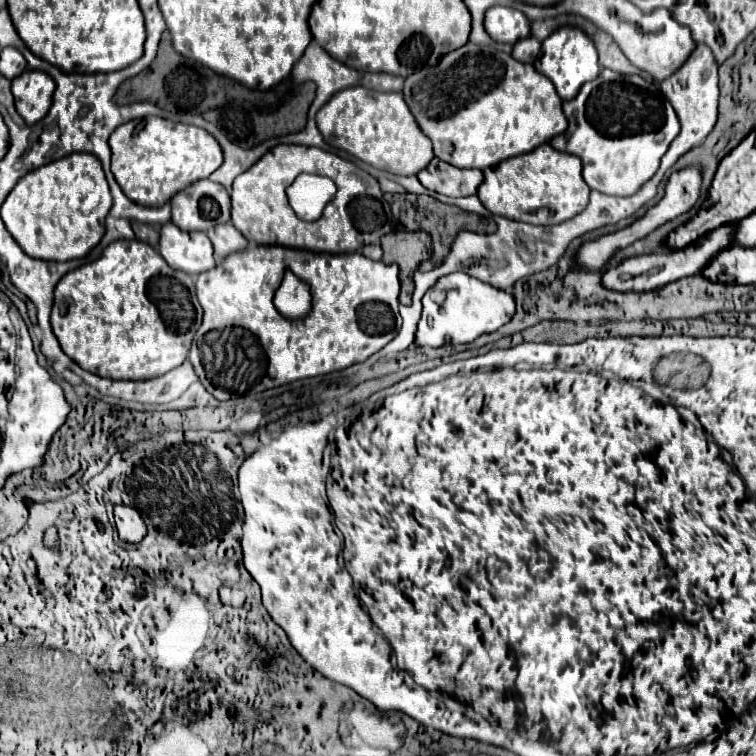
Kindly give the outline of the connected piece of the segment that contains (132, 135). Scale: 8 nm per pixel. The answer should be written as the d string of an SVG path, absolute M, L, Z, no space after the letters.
M146 116L144 120L138 128L136 120L130 120L118 126L110 136L112 174L122 192L136 204L162 206L180 192L180 188L188 188L194 180L208 178L222 164L220 144L204 128L158 116Z

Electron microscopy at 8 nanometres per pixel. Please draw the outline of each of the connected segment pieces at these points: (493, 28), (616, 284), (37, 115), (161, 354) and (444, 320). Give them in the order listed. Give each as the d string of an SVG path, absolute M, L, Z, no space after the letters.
M494 6L486 12L484 18L486 32L496 40L496 42L508 42L516 44L518 40L530 36L530 20L514 8L504 8L504 6Z
M720 226L712 232L708 232L706 236L702 236L700 240L696 240L694 244L682 248L682 250L670 250L670 252L658 252L654 256L634 256L628 260L622 260L618 266L608 268L602 274L602 286L614 292L646 292L646 290L658 290L674 280L686 278L686 276L694 276L698 274L718 252L722 252L722 248L732 246L730 244L730 232L734 232L734 226Z
M24 70L18 78L12 80L12 94L18 114L28 126L42 120L52 104L54 80L40 70Z
M116 240L112 242L102 258L98 258L96 262L90 262L82 268L76 268L72 272L68 272L56 286L56 292L54 292L54 308L52 308L52 330L62 346L62 350L78 362L80 368L92 372L92 374L98 374L102 378L112 378L112 380L146 380L146 378L156 378L160 374L166 374L168 370L180 366L186 356L188 356L188 350L190 350L190 342L196 334L196 330L200 328L200 322L202 322L202 308L196 300L196 292L194 292L194 278L184 274L184 272L178 272L178 270L172 270L166 260L146 242L142 240Z
M448 274L438 284L434 284L422 298L424 310L416 328L414 346L438 348L444 344L472 342L474 338L486 334L486 330L498 330L514 316L514 298L500 290L480 282L468 274Z

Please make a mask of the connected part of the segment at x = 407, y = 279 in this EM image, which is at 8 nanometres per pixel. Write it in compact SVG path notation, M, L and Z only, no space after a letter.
M390 232L382 236L382 250L386 264L400 266L400 304L410 304L414 280L412 274L420 262L432 254L432 242L426 232Z

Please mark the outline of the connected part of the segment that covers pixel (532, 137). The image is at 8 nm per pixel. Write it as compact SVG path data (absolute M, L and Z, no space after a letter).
M464 44L462 48L446 54L434 68L424 68L406 78L404 100L414 114L422 132L434 144L434 156L456 168L488 168L506 158L526 154L540 144L550 142L568 126L562 100L554 92L554 84L540 74L532 64L514 60L510 54L484 44Z

